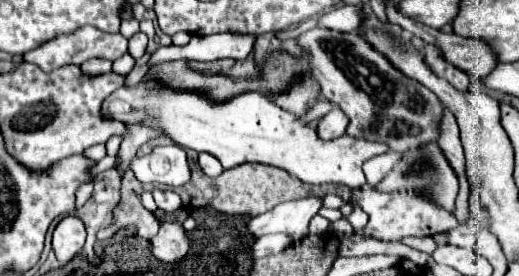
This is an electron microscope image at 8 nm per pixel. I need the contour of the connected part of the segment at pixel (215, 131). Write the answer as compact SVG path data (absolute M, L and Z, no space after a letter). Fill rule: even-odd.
M148 83L116 89L104 99L100 113L110 121L142 121L144 125L162 129L180 147L212 153L224 169L246 161L268 163L286 169L306 183L342 183L350 189L360 189L366 183L362 163L374 155L386 153L386 145L382 143L348 135L334 141L322 141L318 139L316 129L296 121L292 113L274 113L274 103L260 93L244 93L226 105L212 105L198 95L176 93L158 83Z

